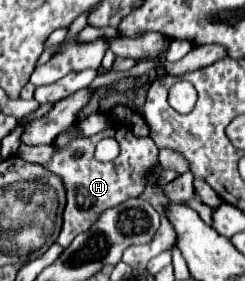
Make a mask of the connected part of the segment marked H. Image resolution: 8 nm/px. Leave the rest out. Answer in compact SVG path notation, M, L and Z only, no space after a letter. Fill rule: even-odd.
M113 123L109 129L103 129L101 133L93 135L93 137L87 137L83 141L71 141L63 147L57 147L53 143L51 145L35 145L35 147L21 145L19 155L23 159L31 161L31 163L41 165L49 173L59 175L59 179L63 181L63 187L65 187L65 193L67 193L67 205L65 205L65 211L63 211L63 227L61 227L61 233L57 237L59 245L63 245L63 247L69 247L69 243L79 233L85 233L87 229L91 229L91 225L99 219L99 215L105 209L111 209L111 207L115 207L115 205L119 205L119 203L123 203L131 197L141 195L145 191L149 173L153 173L153 169L159 165L159 161L157 161L159 149L153 143L153 139L149 135L137 137L133 133L131 125L127 125L127 123ZM103 137L113 137L113 139L119 141L121 153L115 161L109 161L109 163L95 161L93 151L95 151L95 145ZM75 149L85 151L85 155L79 161L75 161L71 157L71 153Z

